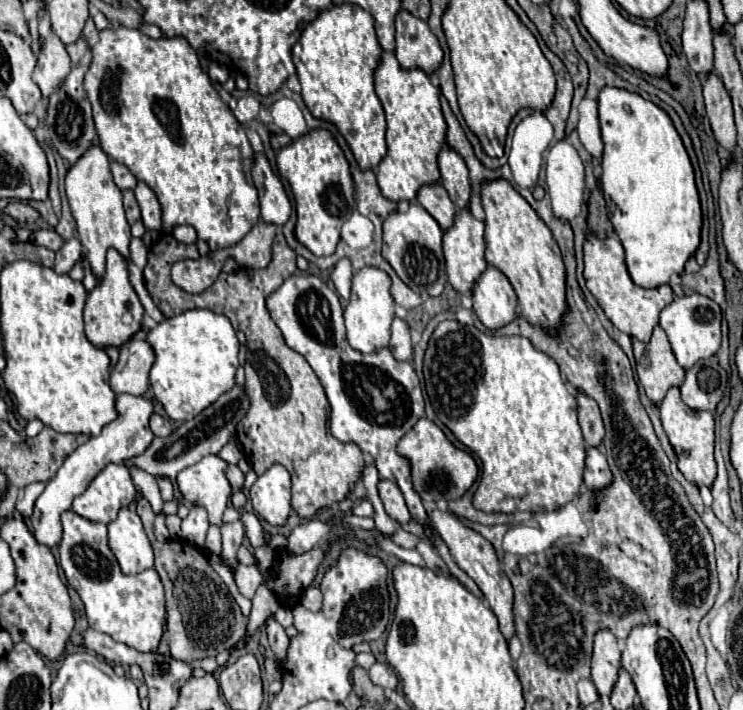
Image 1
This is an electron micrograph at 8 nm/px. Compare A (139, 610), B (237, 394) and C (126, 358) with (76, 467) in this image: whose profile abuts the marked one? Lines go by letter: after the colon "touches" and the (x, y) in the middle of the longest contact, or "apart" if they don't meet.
A: touches (61, 524)
B: touches (139, 454)
C: touches (129, 393)

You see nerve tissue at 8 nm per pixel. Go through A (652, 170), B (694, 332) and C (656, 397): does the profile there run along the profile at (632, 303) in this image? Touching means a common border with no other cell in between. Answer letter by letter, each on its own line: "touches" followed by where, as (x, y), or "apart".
A: touches (627, 267)
B: touches (663, 308)
C: touches (649, 339)

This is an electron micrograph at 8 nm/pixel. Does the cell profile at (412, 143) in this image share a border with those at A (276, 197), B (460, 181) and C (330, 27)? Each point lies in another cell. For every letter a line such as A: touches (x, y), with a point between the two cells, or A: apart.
A: apart
B: touches (437, 163)
C: touches (383, 111)

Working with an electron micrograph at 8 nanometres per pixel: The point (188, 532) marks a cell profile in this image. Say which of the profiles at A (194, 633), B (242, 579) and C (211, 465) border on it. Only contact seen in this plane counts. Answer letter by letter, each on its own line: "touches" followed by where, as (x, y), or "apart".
A: touches (192, 543)
B: apart
C: touches (205, 512)

